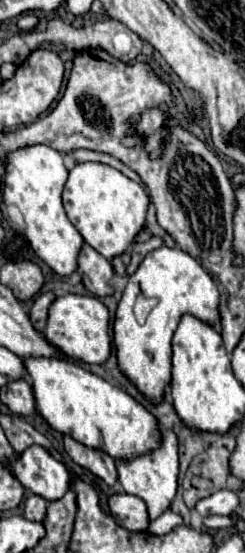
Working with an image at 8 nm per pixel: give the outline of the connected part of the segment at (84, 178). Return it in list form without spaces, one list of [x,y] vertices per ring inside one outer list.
[[[78,163],[72,167],[62,199],[72,225],[80,231],[84,241],[106,259],[120,257],[132,247],[134,237],[144,227],[150,205],[150,197],[140,183],[102,163]]]

